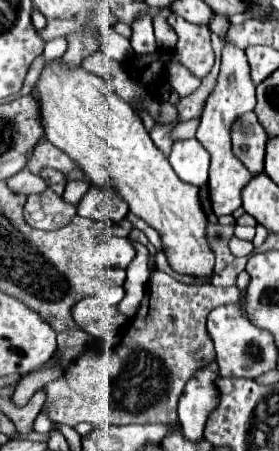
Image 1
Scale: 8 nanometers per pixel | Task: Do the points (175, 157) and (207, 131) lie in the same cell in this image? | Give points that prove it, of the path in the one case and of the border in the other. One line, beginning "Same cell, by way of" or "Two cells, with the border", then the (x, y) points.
Two cells, with the border (195, 137), (196, 140), (198, 140), (198, 142), (200, 142), (200, 144), (202, 144), (202, 146), (208, 151), (209, 154), (209, 178), (207, 184)

